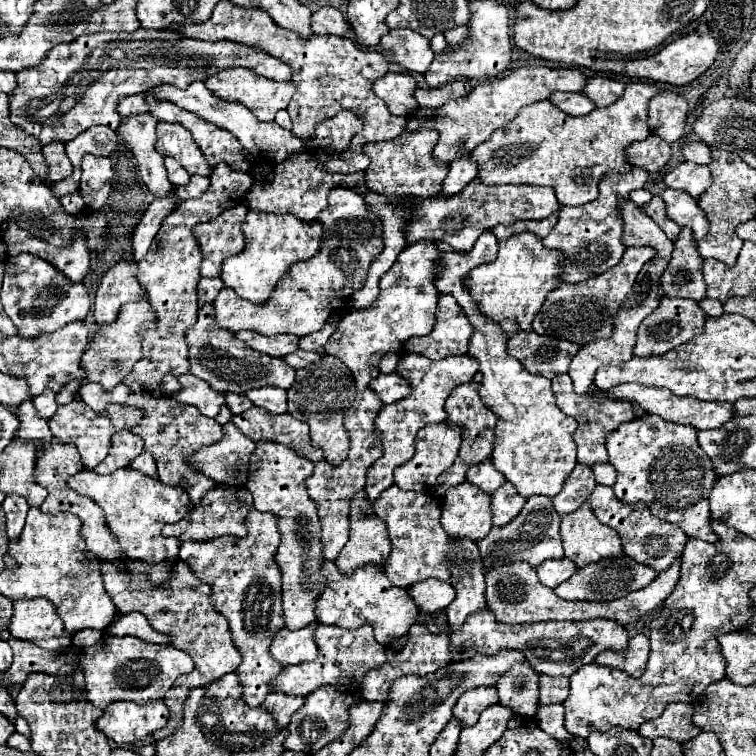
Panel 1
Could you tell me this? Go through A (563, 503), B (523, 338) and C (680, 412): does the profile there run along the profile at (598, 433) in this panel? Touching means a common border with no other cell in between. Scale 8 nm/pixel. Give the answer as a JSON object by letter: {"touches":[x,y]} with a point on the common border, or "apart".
{"A":{"touches":[584,464]},"B":{"touches":[559,374]},"C":{"touches":[621,399]}}

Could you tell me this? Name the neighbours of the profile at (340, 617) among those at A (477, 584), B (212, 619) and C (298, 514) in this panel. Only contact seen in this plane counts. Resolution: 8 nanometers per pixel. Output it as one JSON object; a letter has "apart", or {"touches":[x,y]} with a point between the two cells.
{"A":{"touches":[390,581]},"B":"apart","C":{"touches":[322,590]}}

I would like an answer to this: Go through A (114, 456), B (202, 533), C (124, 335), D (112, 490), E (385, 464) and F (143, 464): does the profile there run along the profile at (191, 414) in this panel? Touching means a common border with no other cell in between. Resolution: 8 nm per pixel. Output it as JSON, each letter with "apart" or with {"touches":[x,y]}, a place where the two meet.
{"A":{"touches":[140,438]},"B":{"touches":[204,494]},"C":{"touches":[102,385]},"D":{"touches":[180,486]},"E":"apart","F":{"touches":[149,453]}}

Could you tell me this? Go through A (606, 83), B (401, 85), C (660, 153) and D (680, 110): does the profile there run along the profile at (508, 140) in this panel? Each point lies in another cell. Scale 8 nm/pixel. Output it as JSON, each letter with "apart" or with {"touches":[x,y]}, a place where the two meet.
{"A":{"touches":[615,100]},"B":"apart","C":{"touches":[628,145]},"D":{"touches":[648,113]}}

